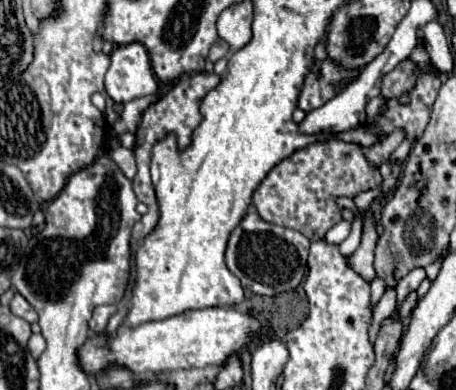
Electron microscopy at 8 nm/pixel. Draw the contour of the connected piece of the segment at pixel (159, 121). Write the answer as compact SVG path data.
M196 73L196 75L190 75L186 79L180 79L158 103L152 103L144 115L142 115L142 123L140 123L140 129L136 131L136 145L134 145L134 157L136 157L136 163L138 163L138 173L134 177L134 193L136 197L148 205L148 213L134 225L132 229L132 237L142 241L144 237L148 237L154 229L156 229L156 223L160 219L160 209L158 209L158 201L156 201L156 195L154 195L154 187L152 187L152 181L150 181L150 159L152 159L152 147L164 139L168 133L176 133L176 141L178 141L178 149L184 151L188 145L190 145L190 137L192 137L192 131L198 127L198 123L202 121L202 113L200 113L200 103L202 99L206 97L208 91L212 91L216 85L220 83L220 75L216 73Z

